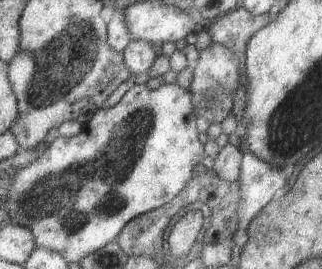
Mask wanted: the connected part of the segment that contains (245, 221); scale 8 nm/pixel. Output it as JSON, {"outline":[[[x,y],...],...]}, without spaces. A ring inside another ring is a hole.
{"outline":[[[246,153],[242,162],[242,175],[239,179],[241,198],[239,201],[238,235],[247,232],[251,221],[276,197],[280,189],[288,183],[282,168],[271,166],[268,161],[254,153]]]}

